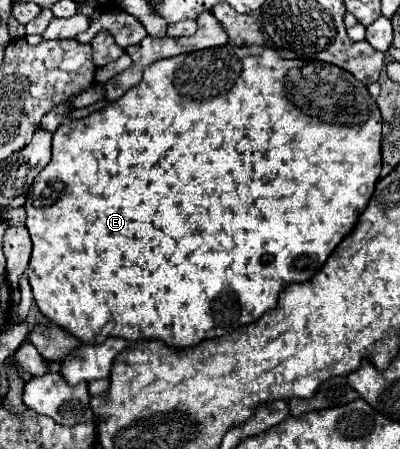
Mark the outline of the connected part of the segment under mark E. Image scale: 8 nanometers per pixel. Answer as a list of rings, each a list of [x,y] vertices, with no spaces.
[[[226,43],[222,47],[210,47],[210,49],[200,49],[200,51],[192,51],[188,55],[176,55],[170,59],[162,59],[156,61],[152,65],[148,65],[144,69],[144,79],[132,87],[130,91],[126,91],[120,99],[116,99],[114,103],[108,103],[104,109],[94,111],[82,119],[70,121],[70,123],[62,123],[52,139],[52,159],[48,163],[48,167],[44,167],[40,171],[40,175],[34,179],[32,189],[28,191],[26,197],[26,213],[28,213],[28,231],[34,243],[32,249],[32,259],[28,265],[28,279],[34,291],[34,301],[38,305],[38,309],[56,325],[60,325],[62,329],[70,331],[74,337],[78,337],[84,343],[100,343],[106,338],[122,337],[126,341],[138,341],[138,339],[160,339],[170,347],[194,347],[204,339],[214,339],[214,337],[222,337],[234,331],[234,317],[236,317],[236,329],[260,319],[266,311],[276,307],[278,295],[280,291],[290,285],[290,283],[304,283],[308,281],[314,273],[318,273],[318,269],[326,263],[328,255],[336,249],[336,245],[354,229],[358,217],[362,215],[362,211],[368,207],[368,201],[374,193],[374,185],[380,177],[380,169],[382,169],[382,155],[380,155],[380,143],[382,143],[382,119],[380,119],[380,111],[378,105],[374,101],[374,97],[368,93],[366,85],[362,85],[360,81],[356,81],[348,71],[324,63],[324,61],[302,61],[302,59],[282,59],[278,57],[276,51],[268,49],[268,47],[260,47],[260,45],[232,45]]]

